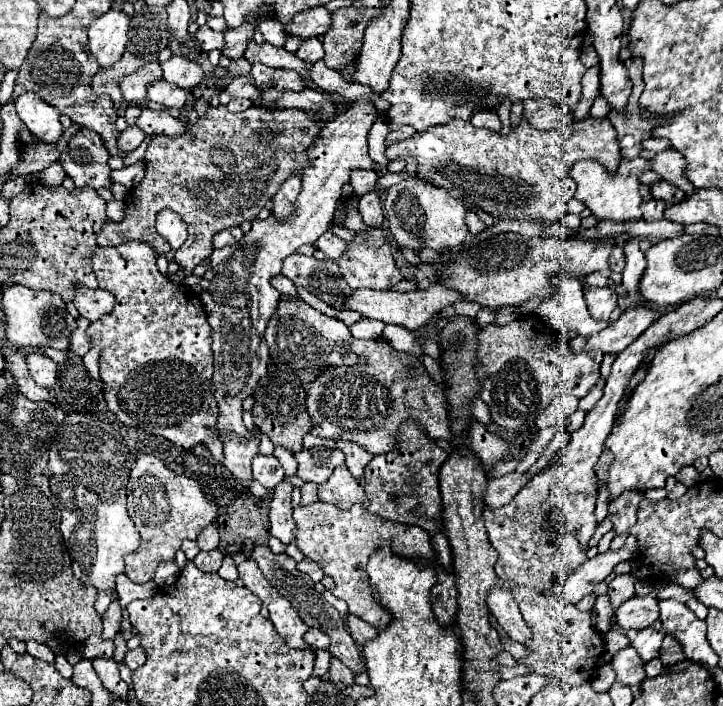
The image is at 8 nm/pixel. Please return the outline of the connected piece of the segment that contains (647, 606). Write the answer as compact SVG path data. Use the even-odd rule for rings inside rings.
M630 598L616 610L616 624L626 630L644 630L658 620L658 598Z

